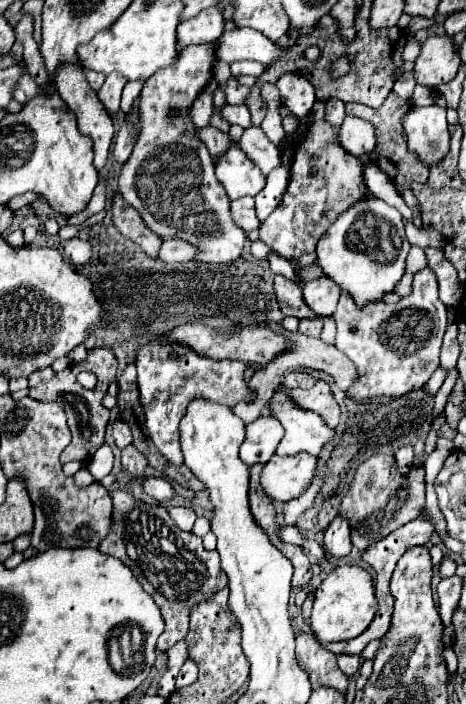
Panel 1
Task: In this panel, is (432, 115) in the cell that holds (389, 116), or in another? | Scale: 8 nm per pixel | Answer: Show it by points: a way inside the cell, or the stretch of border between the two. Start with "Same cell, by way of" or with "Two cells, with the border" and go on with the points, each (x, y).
Two cells, with the border (411, 104), (411, 107), (401, 118), (407, 135), (407, 148), (419, 162), (422, 162), (429, 168)

